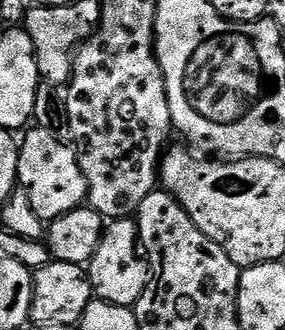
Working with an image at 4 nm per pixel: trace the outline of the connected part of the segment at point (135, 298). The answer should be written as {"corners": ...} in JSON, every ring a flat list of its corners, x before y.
{"corners":[[136,218,114,219,106,226,99,241,99,249,95,249,87,270,96,298,111,305,136,308,150,280,149,265,137,237]]}

